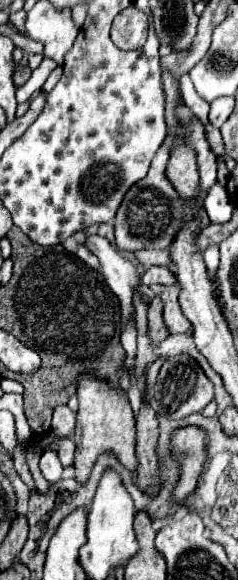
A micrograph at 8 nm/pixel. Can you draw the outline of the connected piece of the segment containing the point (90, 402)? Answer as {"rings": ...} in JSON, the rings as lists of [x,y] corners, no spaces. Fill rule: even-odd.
{"rings":[[[84,373],[78,381],[78,421],[74,431],[74,443],[76,443],[76,481],[86,483],[96,459],[102,453],[114,453],[116,459],[132,473],[136,473],[136,437],[134,437],[134,415],[128,403],[128,397],[122,393],[116,393],[110,389],[106,381],[100,381],[92,373]]]}

